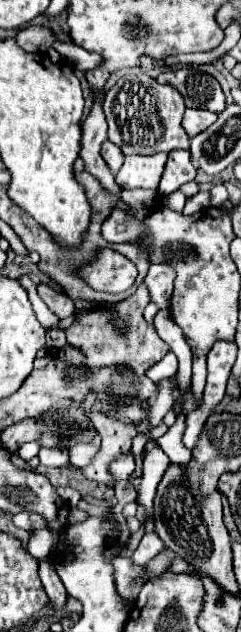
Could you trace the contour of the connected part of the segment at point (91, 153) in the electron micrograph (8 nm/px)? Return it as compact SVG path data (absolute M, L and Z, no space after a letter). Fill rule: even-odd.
M99 95L99 99L95 101L89 117L83 123L79 157L85 163L85 171L91 173L101 183L101 187L107 193L119 195L121 193L121 187L115 183L115 175L107 169L103 157L99 155L101 143L105 139L107 139L107 121L105 121L105 115L103 115L103 109L101 109L101 95Z

